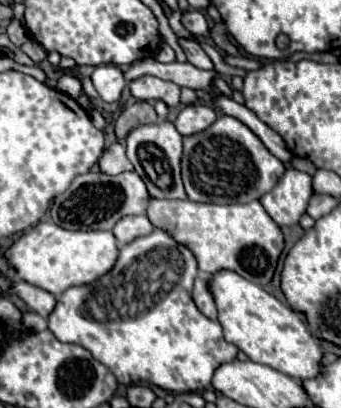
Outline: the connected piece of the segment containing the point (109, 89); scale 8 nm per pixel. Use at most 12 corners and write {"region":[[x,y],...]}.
{"region":[[98,65],[92,83],[102,101],[118,101],[124,69]]}

